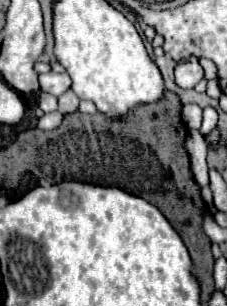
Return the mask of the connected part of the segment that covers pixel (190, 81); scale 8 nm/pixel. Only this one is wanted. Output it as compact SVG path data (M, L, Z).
M189 58L187 62L175 66L175 82L181 88L193 88L201 78L203 78L203 68L197 62L197 58Z

